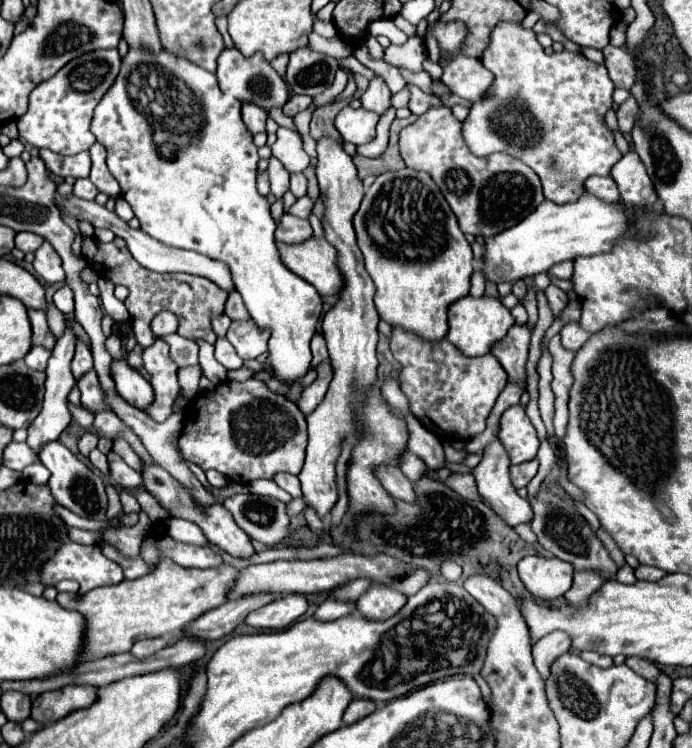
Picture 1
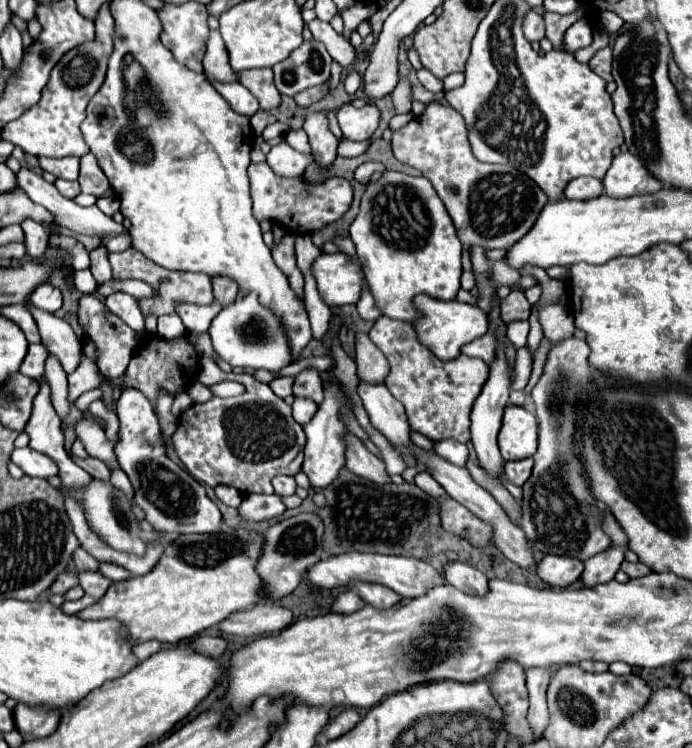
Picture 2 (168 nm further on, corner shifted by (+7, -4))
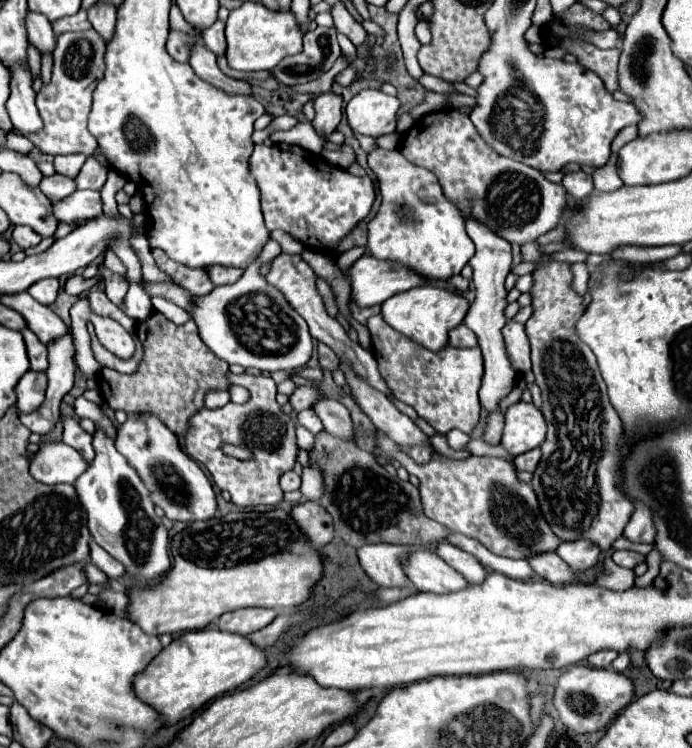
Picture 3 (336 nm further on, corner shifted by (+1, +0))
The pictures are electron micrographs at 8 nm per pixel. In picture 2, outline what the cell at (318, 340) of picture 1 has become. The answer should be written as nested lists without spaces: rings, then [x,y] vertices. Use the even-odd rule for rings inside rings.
[[[306,369],[306,371],[302,371],[302,373],[296,375],[296,381],[294,381],[294,397],[312,399],[316,405],[320,405],[324,401],[322,379],[320,379],[318,371]]]

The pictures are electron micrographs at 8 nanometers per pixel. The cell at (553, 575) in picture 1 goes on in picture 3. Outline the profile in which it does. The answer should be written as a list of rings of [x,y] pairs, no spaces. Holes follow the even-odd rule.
[[[572,541],[572,543],[560,543],[556,549],[556,555],[574,571],[586,571],[598,563],[600,549],[592,545],[590,541]]]

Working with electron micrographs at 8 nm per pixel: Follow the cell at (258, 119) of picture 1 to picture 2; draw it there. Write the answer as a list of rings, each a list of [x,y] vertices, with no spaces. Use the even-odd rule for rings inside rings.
[[[208,79],[208,83],[214,85],[214,89],[230,103],[230,107],[232,107],[236,113],[246,113],[248,117],[252,117],[252,115],[260,109],[258,99],[256,99],[244,85],[240,85],[238,81],[218,83],[218,81]]]

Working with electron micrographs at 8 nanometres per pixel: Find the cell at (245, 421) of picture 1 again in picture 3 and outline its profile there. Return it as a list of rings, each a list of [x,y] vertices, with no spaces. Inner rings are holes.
[[[236,375],[234,381],[244,383],[252,397],[242,403],[226,403],[220,409],[200,409],[188,421],[188,431],[184,435],[186,453],[202,463],[214,483],[222,491],[230,491],[232,503],[236,505],[276,505],[282,501],[282,489],[278,479],[282,473],[294,469],[298,457],[296,441],[296,421],[282,411],[276,403],[276,383],[270,375]],[[226,443],[246,445],[254,457],[234,459],[222,451]]]

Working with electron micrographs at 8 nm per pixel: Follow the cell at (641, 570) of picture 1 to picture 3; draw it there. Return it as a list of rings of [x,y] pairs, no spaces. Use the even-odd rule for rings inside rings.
[[[614,551],[612,553],[612,561],[616,563],[616,565],[620,565],[620,567],[628,567],[628,569],[634,569],[638,563],[644,563],[646,561],[646,557],[644,555],[640,555],[640,553],[636,553],[636,551]]]

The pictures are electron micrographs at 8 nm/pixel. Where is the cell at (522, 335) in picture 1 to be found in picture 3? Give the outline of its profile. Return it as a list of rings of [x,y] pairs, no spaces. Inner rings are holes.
[[[460,325],[454,329],[454,333],[450,333],[450,345],[452,347],[478,347],[478,337],[472,329],[468,329],[466,325]]]

